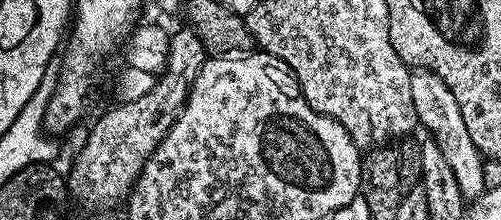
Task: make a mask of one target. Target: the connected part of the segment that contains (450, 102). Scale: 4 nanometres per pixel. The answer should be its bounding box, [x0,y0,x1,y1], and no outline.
[409,69,485,200]

